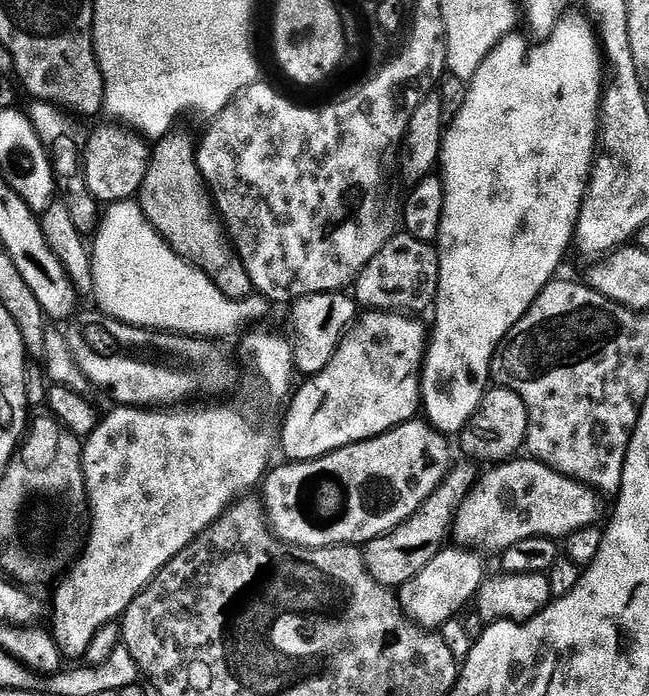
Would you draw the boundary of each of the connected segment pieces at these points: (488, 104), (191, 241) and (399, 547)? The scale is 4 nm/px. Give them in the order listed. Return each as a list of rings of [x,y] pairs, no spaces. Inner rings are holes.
[[[565,15],[556,24],[551,36],[547,37],[537,48],[527,52],[520,48],[516,38],[507,36],[478,66],[478,74],[468,84],[465,105],[456,117],[447,125],[444,141],[440,147],[439,175],[444,182],[444,205],[442,206],[442,226],[438,251],[440,254],[440,289],[436,291],[436,329],[430,332],[428,354],[424,357],[424,375],[422,377],[422,412],[433,427],[446,434],[459,434],[468,425],[468,419],[476,413],[484,393],[490,387],[492,359],[496,348],[510,334],[510,330],[530,310],[534,298],[557,275],[556,267],[564,260],[564,251],[574,240],[576,222],[580,218],[580,208],[588,190],[588,181],[592,174],[592,165],[598,155],[598,133],[601,131],[602,89],[606,76],[600,73],[602,49],[598,43],[597,29],[591,19],[583,20],[580,16]]]
[[[174,128],[161,137],[151,149],[138,203],[157,234],[186,263],[205,272],[231,300],[242,300],[246,292],[240,288],[251,289],[252,283],[216,210],[212,193],[204,182],[204,175],[196,161],[197,151],[196,138],[188,130]]]
[[[468,462],[457,463],[448,473],[448,477],[436,487],[436,493],[425,502],[424,507],[419,512],[415,512],[406,522],[402,522],[394,531],[369,540],[363,545],[364,565],[374,582],[378,582],[383,588],[398,590],[406,582],[410,582],[415,576],[434,559],[439,552],[444,551],[446,541],[449,539],[452,528],[452,518],[456,516],[456,507],[468,494],[468,489],[472,487],[477,479],[478,472],[475,472],[473,465]]]

